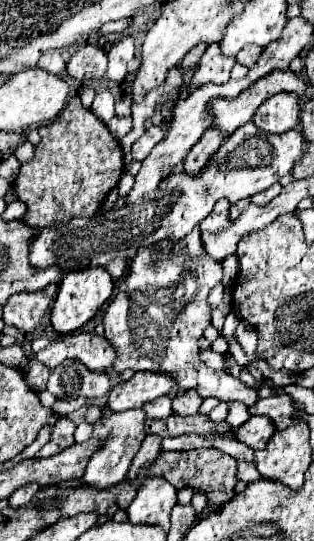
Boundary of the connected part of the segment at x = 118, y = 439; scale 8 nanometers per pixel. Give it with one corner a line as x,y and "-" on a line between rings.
88,406
84,418
94,426
94,438
106,438
106,446
102,446
100,452
96,452
88,462
88,468
84,472
84,484
94,486
96,490
112,488
126,478
132,458
136,456
142,440
146,438
146,434
144,434
146,414
140,408
124,410
124,412
110,412
108,408
90,408

